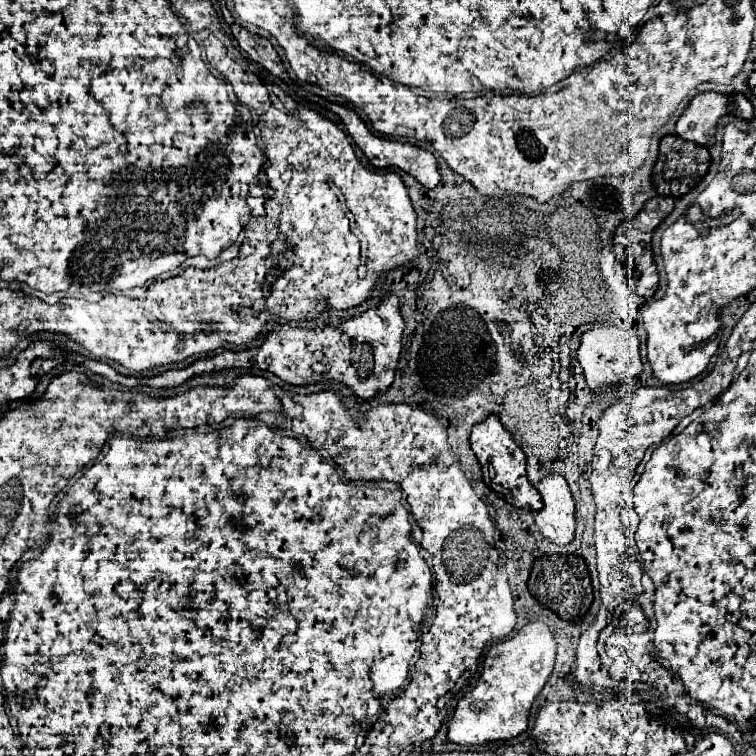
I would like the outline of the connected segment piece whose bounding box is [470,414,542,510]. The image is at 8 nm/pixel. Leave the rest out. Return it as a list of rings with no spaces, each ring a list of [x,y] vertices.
[[[490,414],[484,422],[480,422],[472,428],[470,446],[482,466],[484,482],[488,486],[502,486],[506,490],[506,500],[514,506],[520,506],[526,510],[540,510],[540,506],[542,506],[540,494],[526,478],[526,456],[524,456],[522,448],[516,444],[514,436],[502,426],[502,422],[496,414]]]

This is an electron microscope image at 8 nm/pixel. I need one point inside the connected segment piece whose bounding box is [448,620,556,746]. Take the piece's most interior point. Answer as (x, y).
(515, 671)

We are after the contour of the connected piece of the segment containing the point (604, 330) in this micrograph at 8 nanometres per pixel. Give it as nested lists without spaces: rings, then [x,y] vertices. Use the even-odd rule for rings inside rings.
[[[592,326],[590,330],[582,332],[580,336],[580,348],[578,348],[578,362],[584,370],[586,382],[592,390],[602,388],[606,384],[630,384],[636,374],[642,372],[642,360],[640,360],[640,342],[638,336],[630,328],[618,328],[618,326]]]

